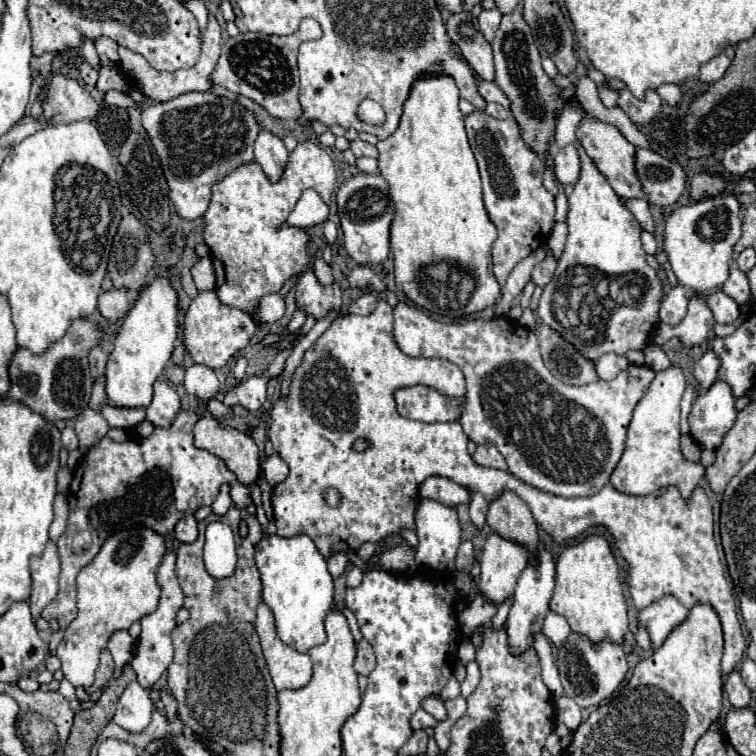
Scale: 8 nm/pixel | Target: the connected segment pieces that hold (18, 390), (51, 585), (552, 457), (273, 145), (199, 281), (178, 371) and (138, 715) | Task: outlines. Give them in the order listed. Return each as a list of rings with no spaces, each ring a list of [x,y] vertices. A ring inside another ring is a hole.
[[[76,319],[60,341],[54,341],[42,355],[34,355],[24,347],[18,347],[10,365],[10,389],[8,397],[28,405],[42,413],[48,421],[74,419],[90,401],[92,379],[88,369],[88,351],[98,345],[100,331],[92,321]]]
[[[54,541],[46,543],[46,549],[40,557],[30,559],[32,569],[32,595],[30,595],[30,611],[40,617],[40,611],[56,599],[58,593],[58,575],[60,575],[60,555],[58,545]]]
[[[398,301],[398,305],[394,307],[394,339],[400,351],[408,355],[438,355],[456,363],[466,379],[466,395],[462,399],[456,399],[424,385],[404,387],[394,393],[396,411],[406,419],[422,423],[460,421],[462,431],[468,435],[470,441],[474,441],[476,445],[490,443],[498,447],[498,451],[504,455],[510,467],[510,473],[516,479],[540,491],[548,491],[560,497],[596,495],[608,483],[614,467],[622,457],[626,429],[632,419],[632,409],[644,395],[644,389],[654,379],[654,371],[646,365],[630,365],[612,381],[598,379],[582,387],[564,385],[562,381],[554,379],[554,375],[550,375],[550,371],[542,363],[534,331],[520,329],[518,325],[520,325],[518,321],[508,317],[496,317],[496,319],[478,317],[468,319],[466,323],[440,323],[430,319],[420,309],[410,307],[404,301]]]
[[[260,131],[254,143],[254,155],[268,179],[282,179],[282,171],[286,169],[286,159],[290,153],[278,137],[268,131]]]
[[[202,257],[194,267],[192,267],[192,277],[198,287],[198,291],[204,289],[214,289],[216,287],[216,275],[214,275],[214,265],[210,257]]]
[[[170,363],[166,367],[166,377],[172,381],[172,385],[180,385],[184,381],[184,367],[176,365],[176,363]]]
[[[132,681],[116,703],[114,721],[130,733],[140,733],[148,727],[152,709],[154,705],[148,691],[138,681]]]

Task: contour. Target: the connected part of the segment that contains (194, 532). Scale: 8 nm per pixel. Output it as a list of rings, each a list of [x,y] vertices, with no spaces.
[[[186,515],[186,519],[180,519],[176,529],[174,529],[174,537],[180,543],[194,543],[194,539],[198,537],[198,529],[196,529],[196,519],[194,515]]]

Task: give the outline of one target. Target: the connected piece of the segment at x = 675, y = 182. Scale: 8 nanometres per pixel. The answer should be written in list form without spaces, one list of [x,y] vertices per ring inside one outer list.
[[[636,149],[636,173],[642,179],[648,199],[660,207],[674,205],[686,187],[686,171],[678,163],[664,159],[662,155],[654,153],[652,149]]]

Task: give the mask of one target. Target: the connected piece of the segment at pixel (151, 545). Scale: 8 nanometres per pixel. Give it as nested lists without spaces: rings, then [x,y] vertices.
[[[136,525],[130,529],[122,529],[114,535],[110,535],[100,553],[92,559],[92,563],[88,563],[80,573],[78,573],[78,617],[66,627],[64,631],[64,639],[58,647],[58,659],[62,661],[62,673],[64,677],[74,685],[74,687],[88,687],[94,681],[94,671],[98,667],[98,655],[100,651],[106,647],[106,641],[110,639],[110,635],[118,629],[128,629],[134,621],[142,619],[144,615],[152,613],[158,605],[158,597],[160,597],[160,585],[156,581],[156,573],[158,573],[158,565],[162,561],[166,553],[166,543],[164,537],[158,535],[156,531],[144,527],[144,525]]]

